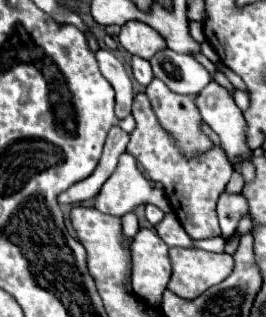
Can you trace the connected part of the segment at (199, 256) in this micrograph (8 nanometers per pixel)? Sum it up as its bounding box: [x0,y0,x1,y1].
[168,248,234,300]

